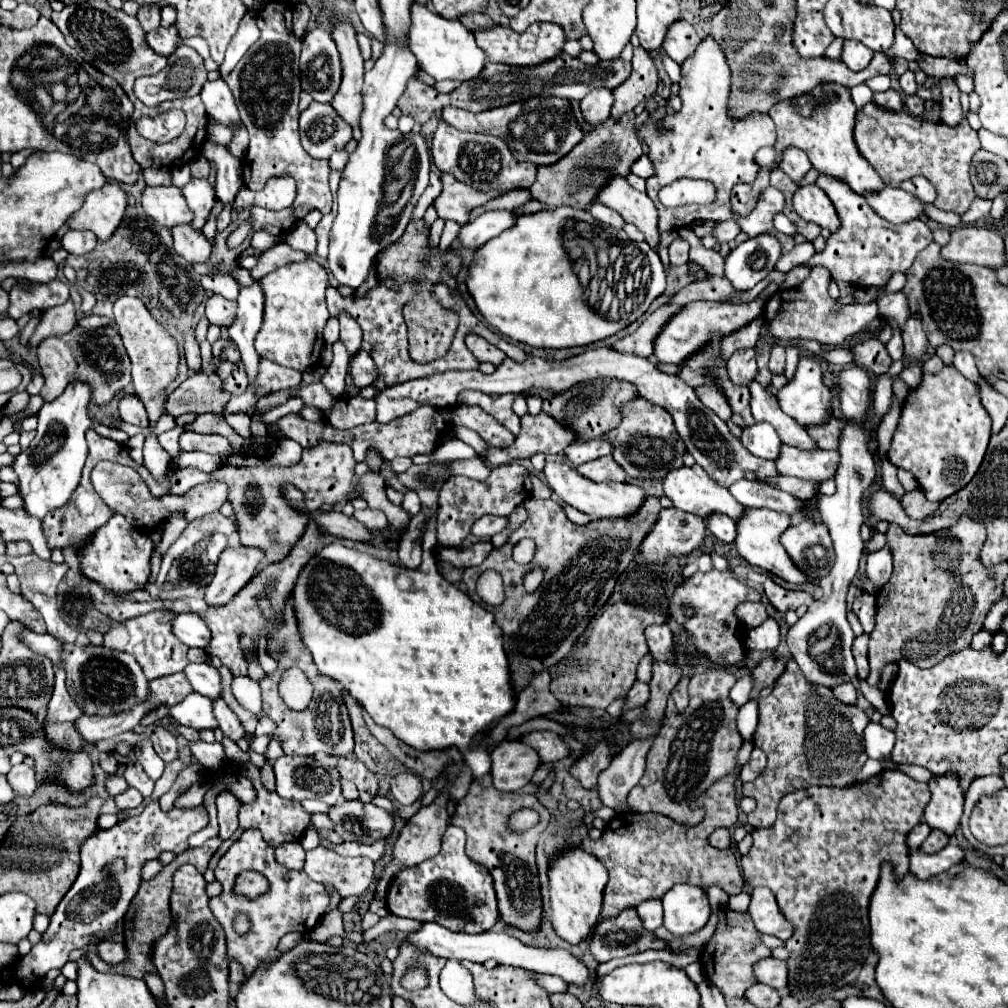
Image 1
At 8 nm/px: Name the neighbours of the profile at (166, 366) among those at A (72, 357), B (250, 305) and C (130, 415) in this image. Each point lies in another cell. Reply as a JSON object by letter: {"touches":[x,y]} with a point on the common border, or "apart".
{"A":{"touches":[125,350]},"B":"apart","C":{"touches":[144,408]}}

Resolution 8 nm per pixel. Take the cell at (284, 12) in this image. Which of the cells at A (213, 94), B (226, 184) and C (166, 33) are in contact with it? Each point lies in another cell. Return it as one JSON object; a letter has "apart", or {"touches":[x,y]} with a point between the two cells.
{"A":{"touches":[233,98]},"B":{"touches":[241,173]},"C":"apart"}

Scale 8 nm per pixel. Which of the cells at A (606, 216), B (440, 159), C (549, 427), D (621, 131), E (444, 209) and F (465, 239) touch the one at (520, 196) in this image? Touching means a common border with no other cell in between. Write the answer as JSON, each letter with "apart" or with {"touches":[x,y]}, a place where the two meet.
{"A":"apart","B":{"touches":[514,188]},"C":"apart","D":{"touches":[530,193]},"E":{"touches":[483,205]},"F":{"touches":[490,210]}}

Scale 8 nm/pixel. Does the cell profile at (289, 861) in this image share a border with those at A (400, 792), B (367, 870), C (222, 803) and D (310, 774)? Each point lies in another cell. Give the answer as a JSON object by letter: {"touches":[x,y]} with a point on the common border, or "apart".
{"A":"apart","B":{"touches":[304,860]},"C":"apart","D":"apart"}

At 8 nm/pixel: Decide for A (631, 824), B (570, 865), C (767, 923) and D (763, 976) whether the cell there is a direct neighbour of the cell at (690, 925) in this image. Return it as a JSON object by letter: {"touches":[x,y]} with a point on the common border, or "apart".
{"A":{"touches":[687,884]},"B":"apart","C":"apart","D":"apart"}

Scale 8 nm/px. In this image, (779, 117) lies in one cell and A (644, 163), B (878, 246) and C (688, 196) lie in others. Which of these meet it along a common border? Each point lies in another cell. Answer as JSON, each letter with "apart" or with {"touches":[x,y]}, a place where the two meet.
{"A":"apart","B":{"touches":[843,182]},"C":"apart"}

